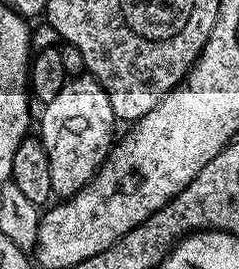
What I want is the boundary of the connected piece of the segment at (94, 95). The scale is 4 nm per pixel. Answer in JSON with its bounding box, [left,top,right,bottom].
[37,74,117,199]

